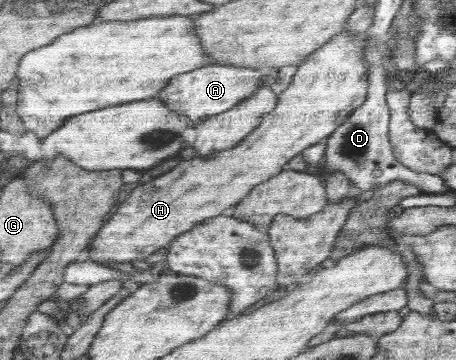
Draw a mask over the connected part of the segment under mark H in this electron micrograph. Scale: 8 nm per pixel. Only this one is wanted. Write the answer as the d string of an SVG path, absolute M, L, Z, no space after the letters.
M343 30L329 42L317 48L306 57L302 65L298 65L291 84L278 96L275 108L264 114L259 124L233 148L211 153L208 157L197 155L184 160L171 172L149 180L147 184L136 186L129 197L122 202L117 211L96 232L84 256L97 265L107 267L109 264L131 263L133 260L152 259L166 245L173 243L184 232L192 230L199 223L213 217L228 213L231 206L239 204L254 186L277 176L283 166L293 157L321 139L327 138L348 116L352 110L364 103L368 89L366 64L364 64L364 40L366 33L359 36L351 35Z

